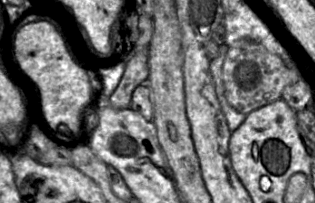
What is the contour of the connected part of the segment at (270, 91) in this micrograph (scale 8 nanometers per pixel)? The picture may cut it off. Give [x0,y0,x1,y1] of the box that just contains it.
[222,40,291,115]

